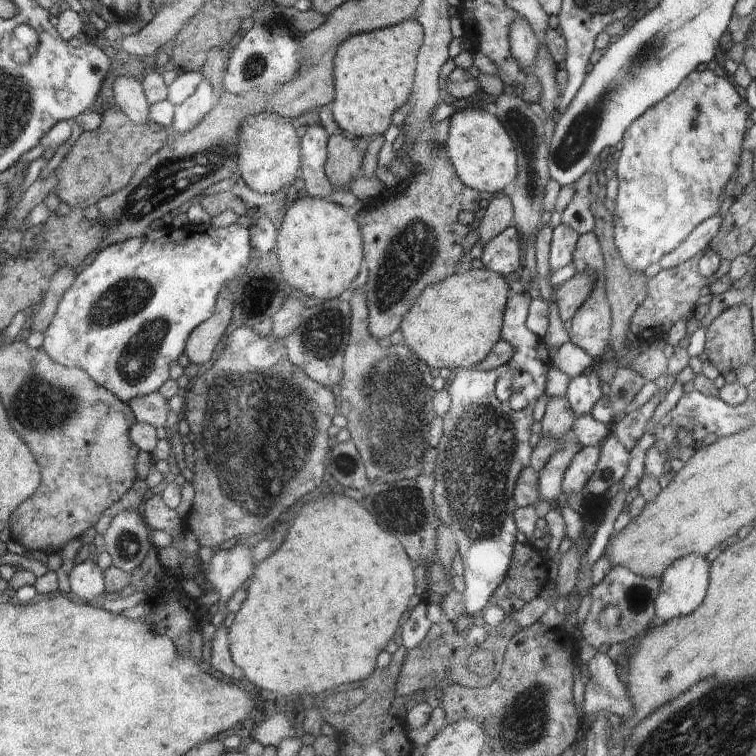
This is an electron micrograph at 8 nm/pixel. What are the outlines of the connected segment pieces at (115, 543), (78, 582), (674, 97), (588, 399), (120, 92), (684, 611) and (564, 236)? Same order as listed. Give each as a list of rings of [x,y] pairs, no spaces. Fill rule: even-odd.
[[[124,510],[116,514],[104,529],[104,550],[110,554],[111,564],[124,572],[131,573],[138,568],[151,549],[151,531],[145,524],[139,510]]]
[[[93,558],[74,566],[70,580],[71,595],[79,602],[95,604],[105,596],[103,570]]]
[[[704,67],[693,72],[676,91],[650,107],[628,128],[617,161],[618,193],[613,213],[615,247],[628,268],[644,272],[652,264],[658,264],[662,256],[678,248],[698,224],[718,212],[722,192],[736,172],[742,152],[744,114],[748,118],[746,102],[734,86]]]
[[[592,369],[571,378],[565,396],[574,412],[574,420],[581,416],[592,416],[590,408],[602,396],[598,375],[596,369]]]
[[[140,77],[116,80],[116,104],[134,124],[148,120],[150,103],[145,97]]]
[[[690,554],[679,558],[665,571],[655,600],[654,619],[656,625],[688,615],[702,604],[706,588],[708,588],[708,568],[710,568],[710,562],[704,556]]]
[[[560,222],[553,229],[551,245],[549,250],[549,266],[551,272],[556,272],[562,267],[566,267],[573,262],[573,252],[577,248],[577,240],[580,233],[574,228],[566,226],[564,222]]]

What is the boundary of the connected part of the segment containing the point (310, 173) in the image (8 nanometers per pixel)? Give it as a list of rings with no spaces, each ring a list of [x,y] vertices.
[[[322,124],[304,127],[301,142],[301,170],[299,178],[304,180],[307,196],[328,199],[336,190],[324,174],[326,160],[326,130]]]

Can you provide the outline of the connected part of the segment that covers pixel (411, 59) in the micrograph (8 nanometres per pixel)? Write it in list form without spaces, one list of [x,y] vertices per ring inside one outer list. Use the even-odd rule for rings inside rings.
[[[414,19],[350,36],[337,48],[333,78],[336,95],[330,107],[339,128],[367,139],[384,134],[394,110],[406,104],[412,92],[416,54],[421,51],[422,28]]]

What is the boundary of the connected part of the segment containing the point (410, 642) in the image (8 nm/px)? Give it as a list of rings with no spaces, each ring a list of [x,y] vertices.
[[[424,598],[417,599],[414,608],[407,614],[406,622],[402,624],[400,638],[407,650],[416,648],[426,638],[428,629],[432,626],[432,622],[426,616],[428,602]]]

